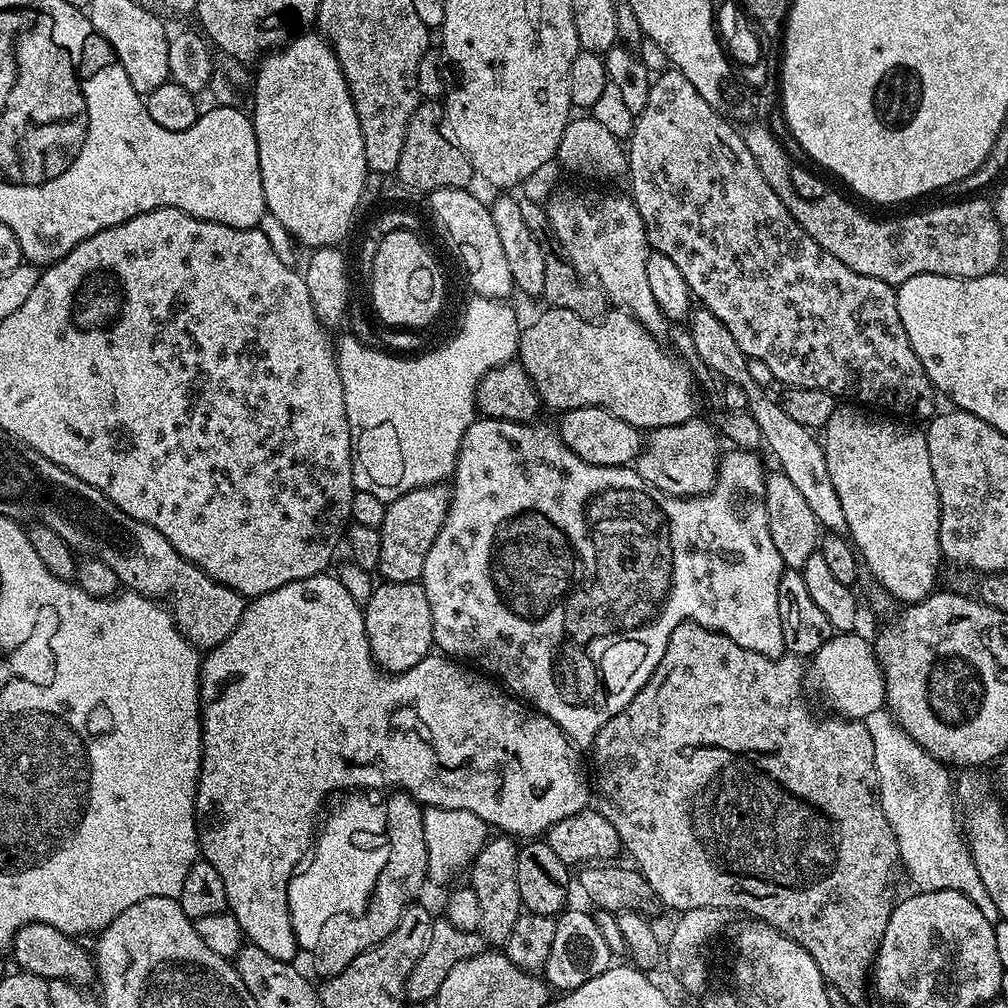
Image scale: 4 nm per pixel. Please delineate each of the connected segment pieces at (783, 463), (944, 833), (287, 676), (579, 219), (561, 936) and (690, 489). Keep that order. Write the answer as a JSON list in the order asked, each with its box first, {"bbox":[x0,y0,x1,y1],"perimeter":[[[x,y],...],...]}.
[{"bbox":[688,307,846,534],"perimeter":[[[704,307],[693,309],[688,319],[692,344],[699,358],[725,381],[737,384],[746,392],[747,411],[758,422],[760,432],[764,436],[766,448],[776,455],[779,471],[790,478],[799,493],[806,498],[807,505],[813,510],[821,529],[832,534],[843,533],[846,529],[846,514],[842,511],[842,502],[838,502],[838,490],[834,490],[834,481],[830,478],[830,466],[826,466],[826,454],[823,443],[817,433],[806,426],[798,426],[786,410],[782,410],[779,399],[775,395],[767,396],[765,389],[750,375],[748,357],[731,337],[730,330],[718,321]]]},{"bbox":[862,709,999,923],"perimeter":[[[887,709],[874,711],[862,722],[873,739],[880,801],[898,842],[903,869],[906,868],[919,891],[952,889],[970,898],[986,919],[995,923],[999,919],[997,907],[974,867],[957,811],[955,814],[950,800],[954,786],[949,769],[914,742]]]},{"bbox":[196,572,590,962],"perimeter":[[[320,572],[310,578],[298,578],[298,582],[286,582],[286,586],[270,590],[270,594],[255,597],[245,607],[234,634],[230,634],[226,642],[211,649],[203,657],[200,666],[200,729],[204,749],[200,759],[200,780],[196,784],[196,838],[200,841],[199,855],[208,860],[214,870],[218,870],[222,886],[226,886],[228,911],[238,922],[245,937],[254,946],[266,950],[270,958],[289,962],[297,959],[296,931],[292,929],[292,918],[288,913],[288,881],[297,871],[296,863],[300,859],[303,861],[313,847],[318,832],[318,817],[321,815],[320,807],[331,792],[340,794],[345,790],[372,790],[368,788],[403,790],[424,808],[470,810],[470,814],[478,814],[478,818],[485,820],[493,829],[516,838],[539,837],[547,833],[552,825],[562,822],[562,818],[570,818],[570,814],[578,814],[589,807],[590,776],[584,773],[576,757],[577,749],[567,734],[548,716],[519,699],[509,698],[499,683],[479,671],[476,673],[471,670],[476,671],[440,654],[429,654],[422,658],[422,662],[418,662],[418,666],[409,672],[389,674],[381,670],[372,658],[362,605],[350,598],[346,586],[342,586],[335,574],[328,572]]]},{"bbox":[547,192,670,338],"perimeter":[[[560,192],[552,201],[547,201],[548,228],[564,247],[563,255],[573,270],[582,278],[591,278],[599,284],[617,309],[629,312],[652,336],[664,338],[670,328],[670,321],[658,310],[658,302],[650,291],[646,278],[646,262],[650,245],[642,218],[631,195],[619,196],[616,192]]]},{"bbox":[542,908,614,994],"perimeter":[[[571,908],[556,917],[554,942],[550,946],[550,958],[546,958],[542,973],[543,979],[560,994],[573,992],[578,986],[590,982],[590,978],[598,978],[598,974],[614,964],[610,946],[606,946],[606,938],[602,938],[602,933],[598,931],[595,915],[591,911],[579,912]]]},{"bbox":[634,418,722,496],"perimeter":[[[693,418],[686,422],[678,422],[678,426],[662,426],[653,428],[647,433],[640,449],[640,455],[634,461],[639,476],[650,486],[662,490],[667,496],[702,496],[712,491],[718,481],[720,462],[722,459],[721,437],[701,418]]]}]

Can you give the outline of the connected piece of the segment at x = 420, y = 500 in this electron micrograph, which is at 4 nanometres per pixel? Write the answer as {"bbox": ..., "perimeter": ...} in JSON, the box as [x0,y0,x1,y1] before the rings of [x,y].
{"bbox":[379,483,452,584],"perimeter":[[[447,483],[427,484],[425,488],[415,488],[388,504],[386,518],[379,528],[382,538],[382,558],[379,575],[389,584],[398,582],[417,583],[422,570],[426,566],[426,554],[430,554],[430,546],[434,546],[434,538],[438,538],[438,530],[446,522],[448,504],[452,493]]]}

